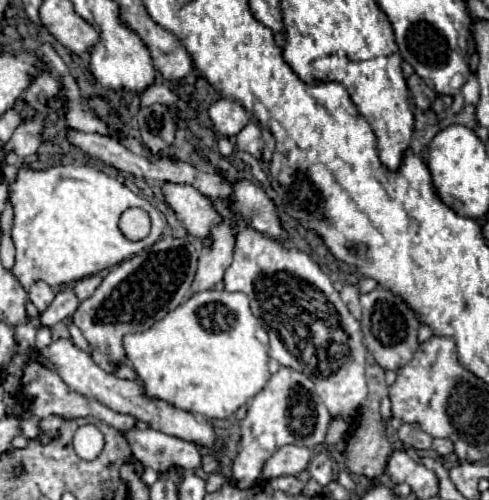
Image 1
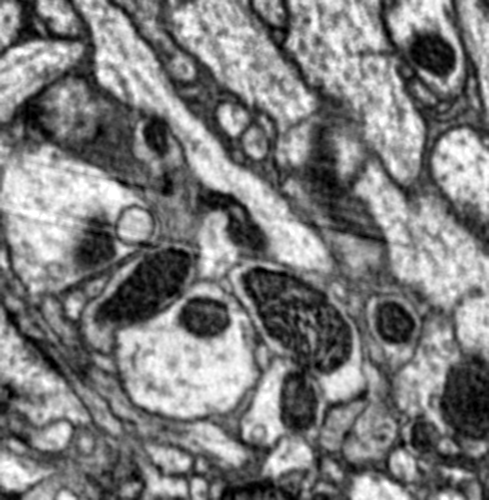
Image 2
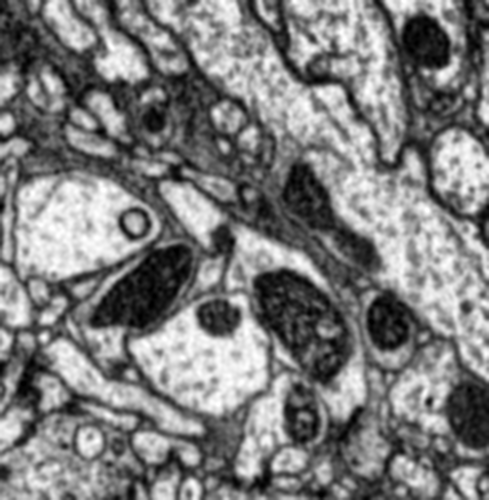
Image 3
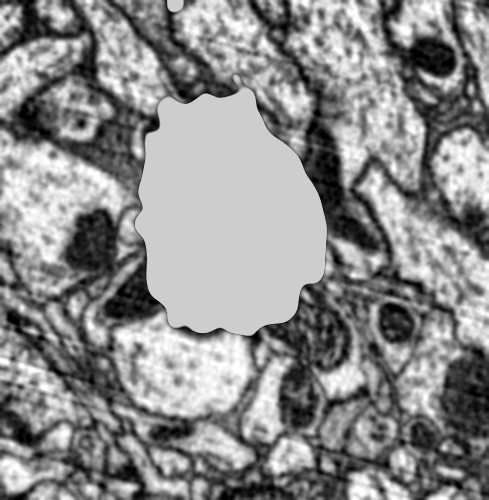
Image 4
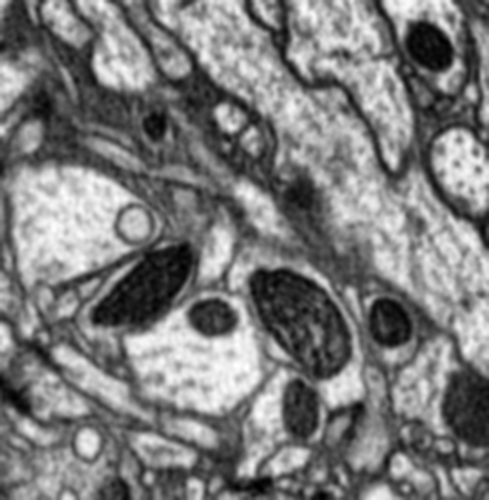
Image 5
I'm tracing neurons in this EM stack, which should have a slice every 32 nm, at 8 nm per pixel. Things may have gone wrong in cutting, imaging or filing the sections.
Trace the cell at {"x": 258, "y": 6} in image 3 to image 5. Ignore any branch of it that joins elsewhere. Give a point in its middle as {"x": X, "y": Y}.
{"x": 264, "y": 4}

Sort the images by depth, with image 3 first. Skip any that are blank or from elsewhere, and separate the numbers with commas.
3, 1, 5, 2, 4

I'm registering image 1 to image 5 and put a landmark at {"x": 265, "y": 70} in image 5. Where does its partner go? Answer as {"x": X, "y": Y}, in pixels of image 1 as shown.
{"x": 265, "y": 70}

